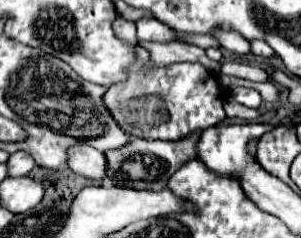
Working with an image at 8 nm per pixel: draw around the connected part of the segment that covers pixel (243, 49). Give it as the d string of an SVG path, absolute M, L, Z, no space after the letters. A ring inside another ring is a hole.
M212 29L212 33L208 33L208 35L216 37L220 47L224 47L224 49L236 53L236 55L250 53L250 43L244 37L240 37L238 33L232 33L232 29L230 31L226 31L226 29Z

